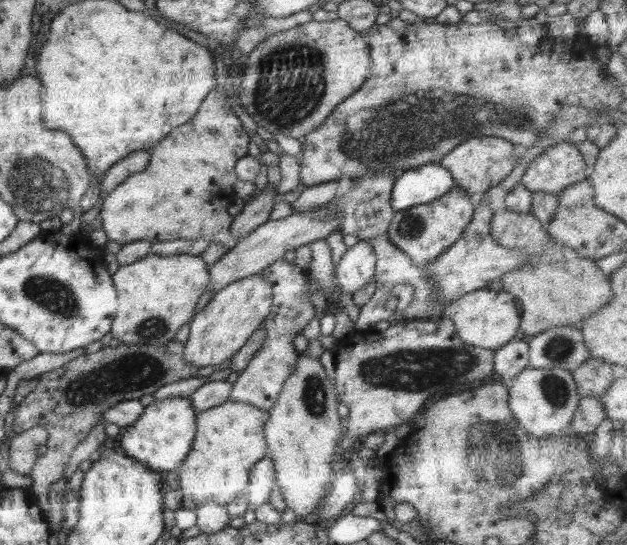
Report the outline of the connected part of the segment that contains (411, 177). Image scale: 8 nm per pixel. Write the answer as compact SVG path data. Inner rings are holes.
M433 162L404 171L393 184L390 202L393 211L401 213L415 205L437 200L449 190L463 189L441 163Z

